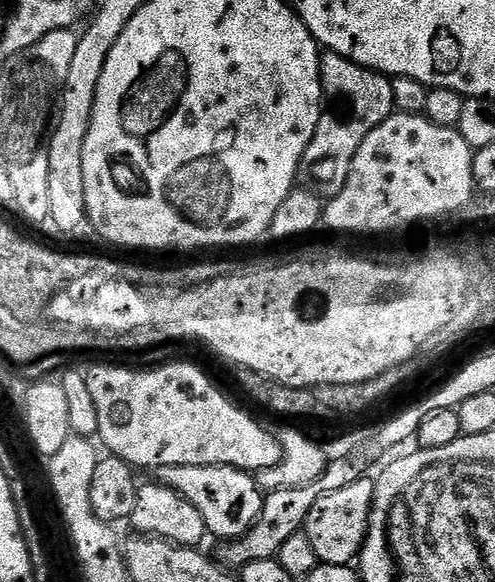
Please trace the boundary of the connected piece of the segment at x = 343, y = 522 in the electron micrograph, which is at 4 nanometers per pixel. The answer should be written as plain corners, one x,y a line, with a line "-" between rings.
363,478
352,482
352,486
344,486
344,490
324,494
316,506
312,506
304,525
304,535
312,542
312,550
316,550
321,563
353,565
359,559
366,532
370,529
375,485
373,479

